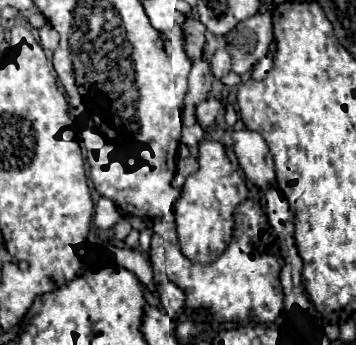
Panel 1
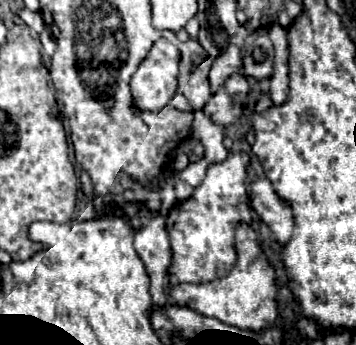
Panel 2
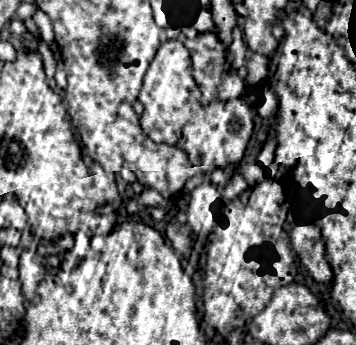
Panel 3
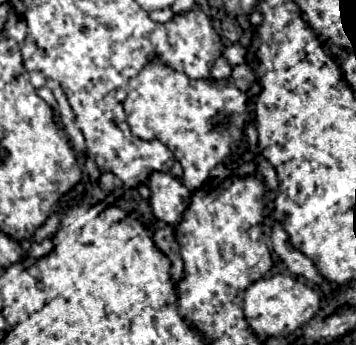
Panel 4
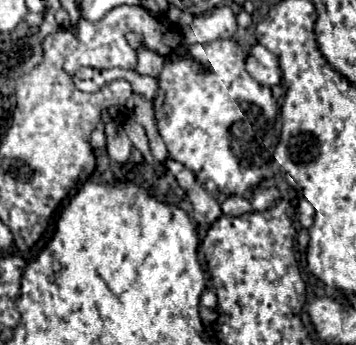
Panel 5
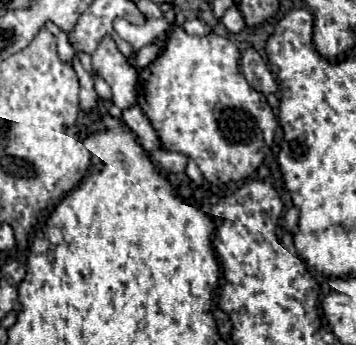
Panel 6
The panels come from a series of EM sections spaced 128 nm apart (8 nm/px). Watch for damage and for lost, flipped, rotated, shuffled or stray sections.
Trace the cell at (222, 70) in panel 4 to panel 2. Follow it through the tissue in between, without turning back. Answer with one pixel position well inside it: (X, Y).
(229, 62)

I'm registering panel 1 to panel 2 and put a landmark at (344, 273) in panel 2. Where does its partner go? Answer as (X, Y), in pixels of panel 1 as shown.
(348, 247)

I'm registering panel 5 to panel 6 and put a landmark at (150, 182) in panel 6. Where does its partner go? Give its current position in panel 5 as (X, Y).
(168, 197)

